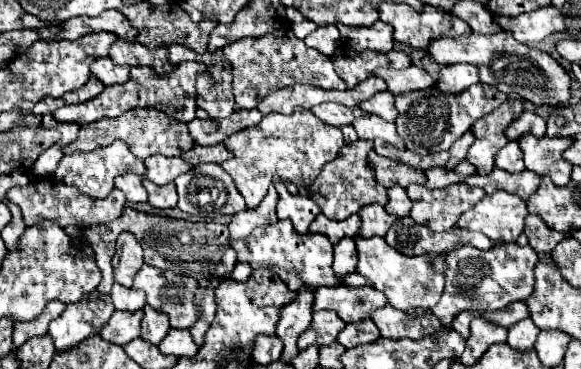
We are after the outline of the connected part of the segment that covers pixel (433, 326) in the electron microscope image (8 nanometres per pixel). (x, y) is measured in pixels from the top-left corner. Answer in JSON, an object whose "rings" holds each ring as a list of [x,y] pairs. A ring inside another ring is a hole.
{"rings":[[[384,305],[382,309],[374,311],[370,319],[376,323],[382,337],[388,337],[388,339],[404,339],[404,337],[422,339],[442,329],[442,323],[436,319],[432,311],[428,311],[418,319],[410,319],[404,311],[398,311],[392,305]]]}

